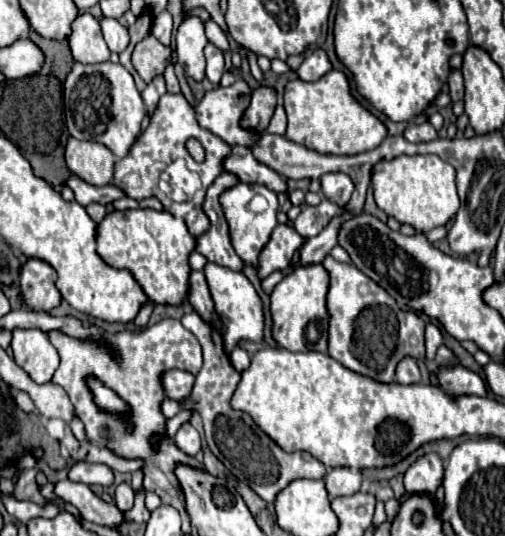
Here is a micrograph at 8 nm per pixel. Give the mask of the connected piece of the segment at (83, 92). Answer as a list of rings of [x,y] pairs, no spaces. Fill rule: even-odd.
[[[76,62],[64,82],[64,114],[70,136],[100,142],[110,148],[116,158],[124,158],[140,134],[146,110],[132,74],[122,64]]]

